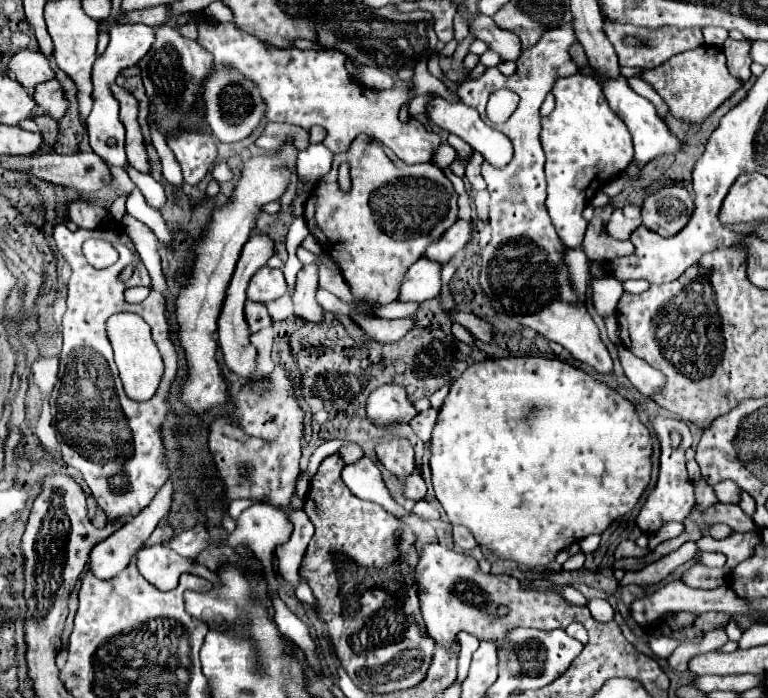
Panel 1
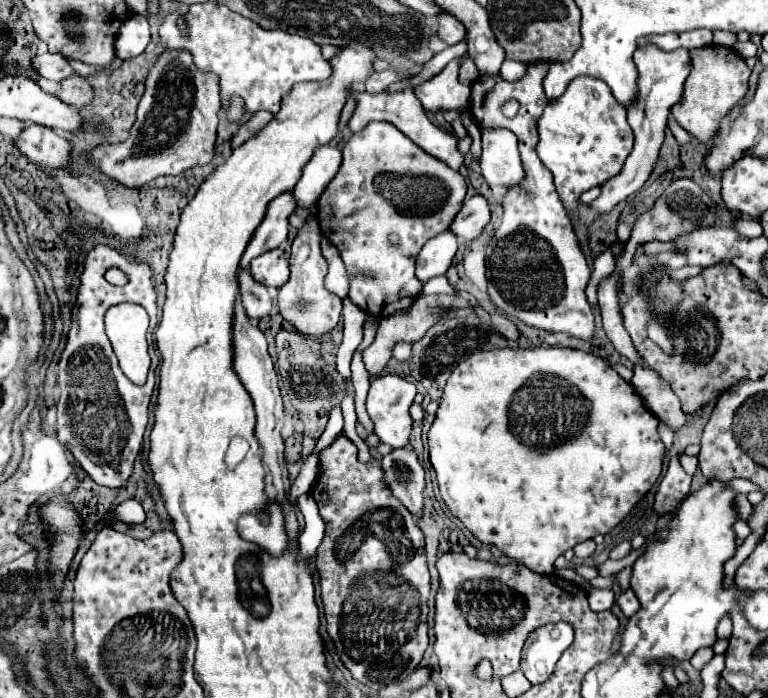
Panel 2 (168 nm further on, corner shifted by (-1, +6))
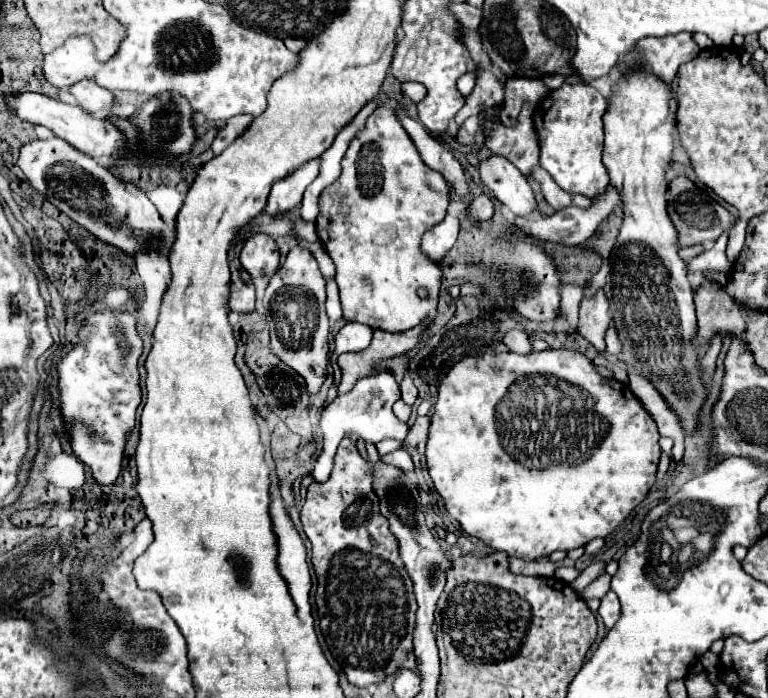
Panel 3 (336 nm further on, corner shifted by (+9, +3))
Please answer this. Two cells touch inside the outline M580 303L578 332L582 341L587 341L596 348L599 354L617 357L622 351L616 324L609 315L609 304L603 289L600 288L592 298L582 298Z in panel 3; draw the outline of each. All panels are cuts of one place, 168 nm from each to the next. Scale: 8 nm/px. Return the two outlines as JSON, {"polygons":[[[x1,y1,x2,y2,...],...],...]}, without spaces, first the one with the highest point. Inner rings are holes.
{"polygons":[[[600,288,594,297,582,298,581,301,575,333,580,333,582,341,589,342,599,354,603,354,606,347,604,334,611,321,609,304,605,293]],[[613,320,610,321,610,324,605,332,605,351,604,354,608,357,613,357,611,354,614,354,614,357,617,357,619,353,622,351,622,344,620,342,620,337,618,337,616,324]]]}

